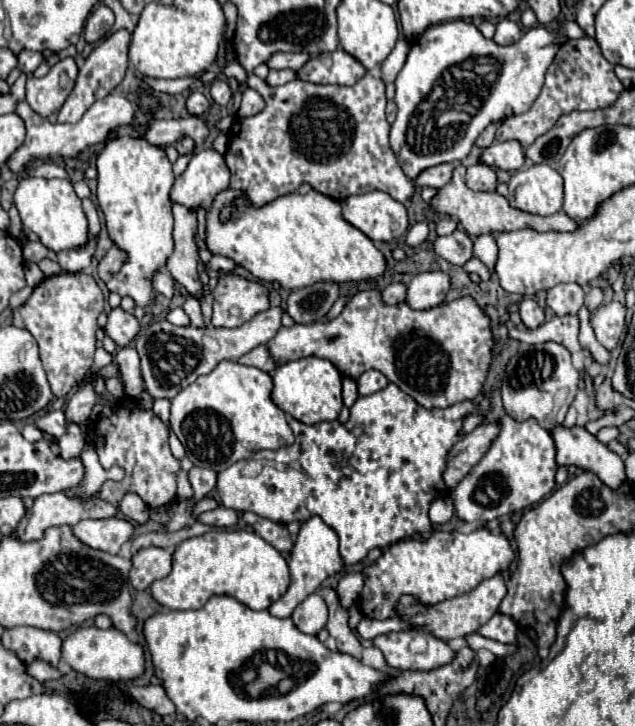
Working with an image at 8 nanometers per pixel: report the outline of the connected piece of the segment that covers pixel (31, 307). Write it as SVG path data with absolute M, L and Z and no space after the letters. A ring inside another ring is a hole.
M84 272L60 274L40 282L28 302L14 310L14 326L28 330L38 346L40 360L48 374L54 396L66 396L74 386L78 386L88 370L92 368L92 358L96 350L96 318L104 308L104 296L96 280Z

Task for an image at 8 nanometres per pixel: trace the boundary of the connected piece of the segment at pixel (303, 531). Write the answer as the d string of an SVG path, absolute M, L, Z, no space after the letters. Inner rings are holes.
M318 516L308 518L302 524L302 528L300 528L300 532L296 536L296 544L294 544L294 550L292 550L288 566L290 566L290 586L288 586L286 594L268 608L268 612L272 616L278 616L278 618L288 618L292 614L292 610L306 596L310 596L312 592L316 592L320 588L320 584L328 576L332 576L332 574L336 574L336 572L340 572L344 568L342 556L338 552L338 536L336 536L336 532L332 532L332 528L328 528L322 522L322 518L318 518Z

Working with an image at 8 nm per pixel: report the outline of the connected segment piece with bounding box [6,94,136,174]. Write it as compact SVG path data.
M108 94L104 100L98 100L94 102L86 114L76 122L76 124L52 124L48 122L46 118L42 118L40 114L36 114L26 102L20 102L18 108L16 108L16 114L26 122L26 140L22 142L22 146L10 154L10 158L6 160L6 166L10 172L18 174L26 168L26 164L30 160L46 160L46 158L52 158L52 156L62 156L62 158L74 158L78 156L80 152L84 152L88 146L94 146L94 144L100 144L104 140L104 136L122 126L122 124L128 124L132 122L134 114L136 114L136 106L130 104L124 96L118 96L118 94Z

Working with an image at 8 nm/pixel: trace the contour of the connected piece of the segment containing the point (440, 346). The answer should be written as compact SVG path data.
M364 290L352 296L340 316L328 322L312 322L312 324L294 324L290 328L282 326L278 334L270 340L268 346L270 358L276 366L286 362L318 356L330 360L342 376L356 380L362 372L374 368L382 372L392 384L410 394L424 408L446 408L456 402L474 400L480 394L482 382L486 378L488 362L492 356L492 324L490 318L482 312L482 308L470 298L462 296L452 302L442 302L428 310L414 310L406 302L396 306L388 306L382 300L380 290Z

